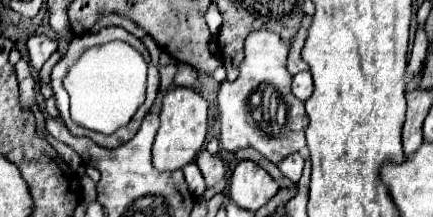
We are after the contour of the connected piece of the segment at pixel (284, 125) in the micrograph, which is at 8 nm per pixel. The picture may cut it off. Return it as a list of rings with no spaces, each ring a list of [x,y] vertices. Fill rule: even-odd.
[[[253,31],[245,39],[245,59],[239,65],[237,81],[221,85],[217,105],[221,119],[221,145],[235,153],[243,147],[253,147],[269,161],[279,163],[283,157],[305,147],[307,115],[303,101],[291,93],[291,75],[285,67],[289,43],[281,41],[273,31]]]

